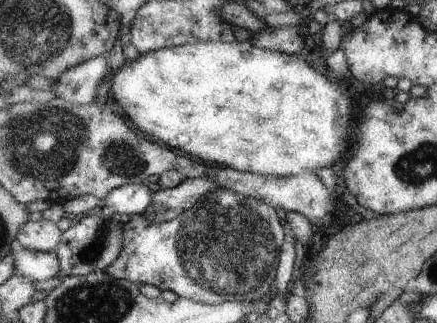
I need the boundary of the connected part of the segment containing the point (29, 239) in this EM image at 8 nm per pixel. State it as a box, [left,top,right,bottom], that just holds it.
[17,219,62,252]

